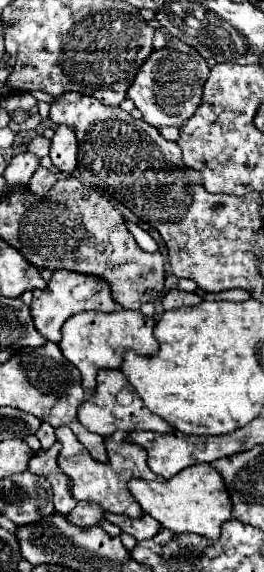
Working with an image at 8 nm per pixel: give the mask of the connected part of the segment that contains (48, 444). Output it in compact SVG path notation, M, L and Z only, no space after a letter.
M42 424L42 426L40 426L40 430L36 432L36 438L40 440L40 444L42 444L42 448L44 448L44 450L52 448L52 446L54 446L54 442L56 442L54 428L52 428L50 424Z

